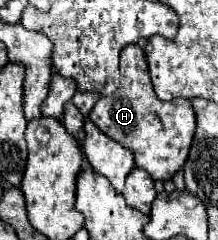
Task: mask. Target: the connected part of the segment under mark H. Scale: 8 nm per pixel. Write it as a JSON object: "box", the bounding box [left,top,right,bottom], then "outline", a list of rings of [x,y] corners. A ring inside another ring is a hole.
{"box":[89,45,195,181],"outline":[[[127,45],[121,51],[121,85],[113,95],[101,97],[99,103],[95,103],[95,107],[91,109],[89,119],[111,139],[119,141],[123,147],[131,149],[135,153],[135,165],[139,169],[145,169],[153,179],[161,179],[161,181],[169,181],[173,179],[173,175],[183,169],[187,155],[189,155],[189,147],[193,141],[193,133],[195,133],[195,113],[193,107],[189,103],[189,99],[173,99],[173,101],[159,101],[151,79],[149,79],[149,69],[147,69],[147,59],[145,59],[145,49],[143,45]]]}

